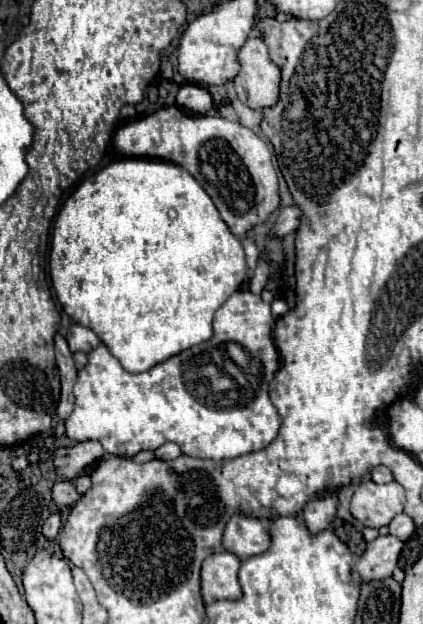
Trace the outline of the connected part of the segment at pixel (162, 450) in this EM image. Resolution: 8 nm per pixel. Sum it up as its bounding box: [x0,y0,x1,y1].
[155,443,181,459]

